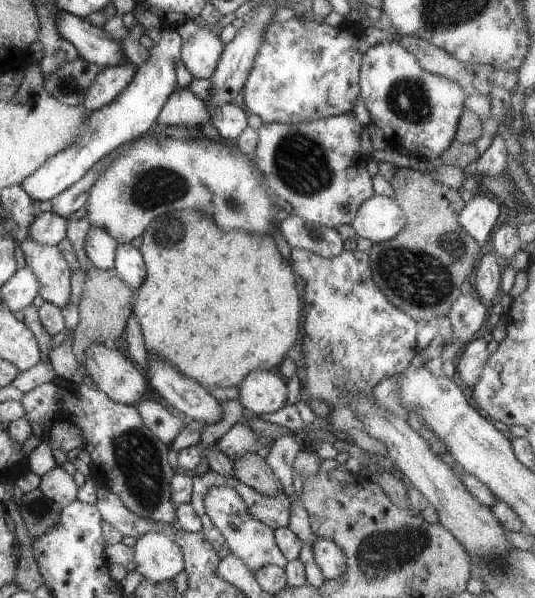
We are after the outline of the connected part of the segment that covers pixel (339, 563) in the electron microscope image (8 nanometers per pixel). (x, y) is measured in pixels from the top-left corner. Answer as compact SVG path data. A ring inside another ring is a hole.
M320 537L315 538L312 546L315 561L323 578L326 580L341 578L348 560L345 552L335 542Z

